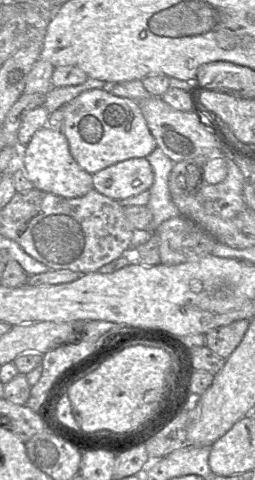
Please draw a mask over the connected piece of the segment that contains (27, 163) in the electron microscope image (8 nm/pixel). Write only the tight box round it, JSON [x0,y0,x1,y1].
[17,128,93,198]

